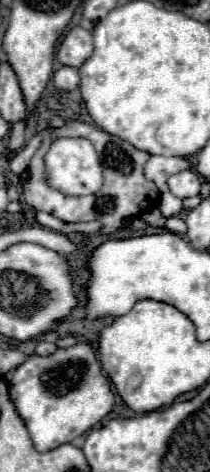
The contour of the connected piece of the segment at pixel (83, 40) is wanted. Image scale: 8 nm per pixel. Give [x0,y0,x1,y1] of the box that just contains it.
[56,27,92,67]

